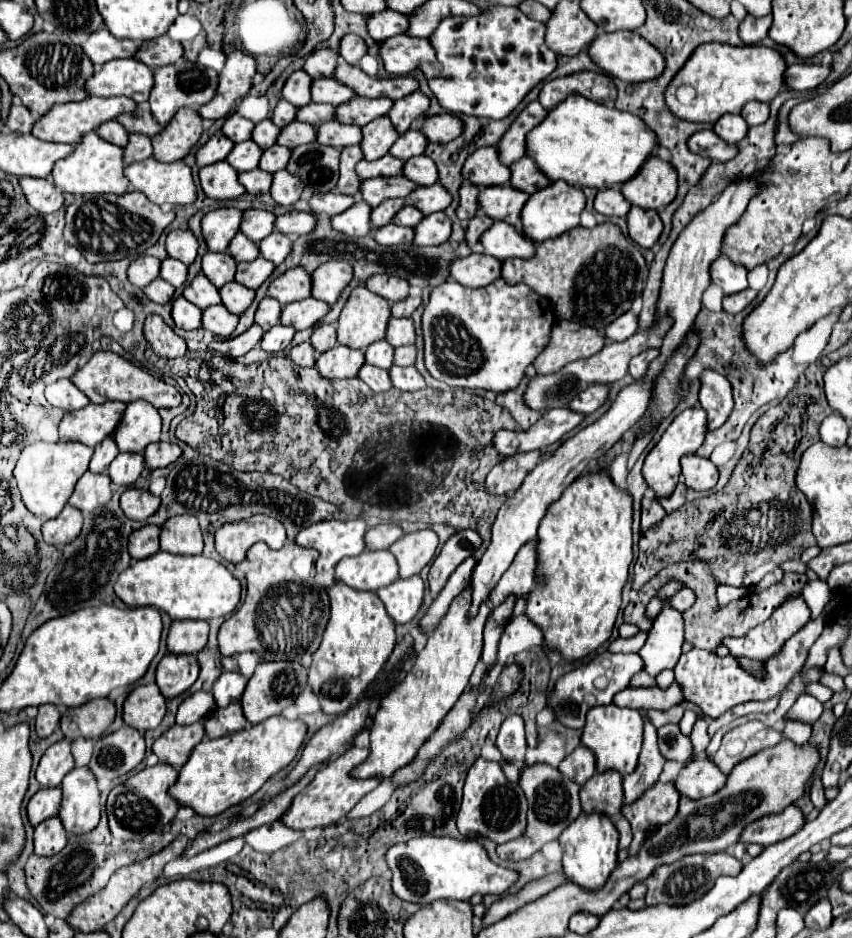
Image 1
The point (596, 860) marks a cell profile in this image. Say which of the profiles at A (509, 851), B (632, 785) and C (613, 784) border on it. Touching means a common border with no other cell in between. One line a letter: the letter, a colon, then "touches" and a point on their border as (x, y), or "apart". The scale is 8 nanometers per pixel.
A: touches (568, 825)
B: apart
C: touches (599, 812)

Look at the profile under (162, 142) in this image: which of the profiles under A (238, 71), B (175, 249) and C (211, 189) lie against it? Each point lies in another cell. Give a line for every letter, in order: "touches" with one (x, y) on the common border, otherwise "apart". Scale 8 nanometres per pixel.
A: touches (201, 116)
B: apart
C: apart

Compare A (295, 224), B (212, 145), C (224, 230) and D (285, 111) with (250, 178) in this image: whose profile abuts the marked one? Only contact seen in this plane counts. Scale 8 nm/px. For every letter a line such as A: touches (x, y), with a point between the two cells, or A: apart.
A: apart
B: apart
C: apart
D: apart

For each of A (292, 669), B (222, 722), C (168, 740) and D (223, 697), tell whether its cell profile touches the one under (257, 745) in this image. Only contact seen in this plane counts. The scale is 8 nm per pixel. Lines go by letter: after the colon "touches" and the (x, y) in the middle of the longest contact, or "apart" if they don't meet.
A: touches (264, 720)
B: touches (227, 734)
C: touches (190, 753)
D: apart

